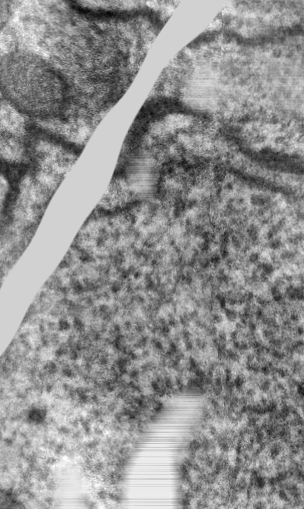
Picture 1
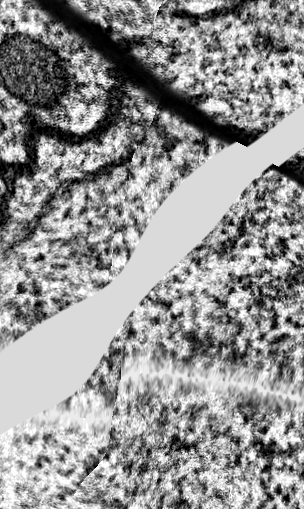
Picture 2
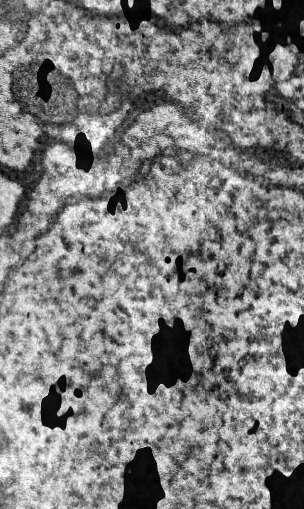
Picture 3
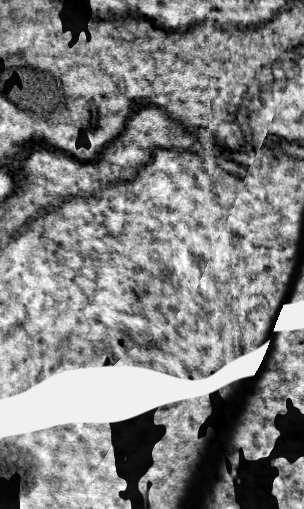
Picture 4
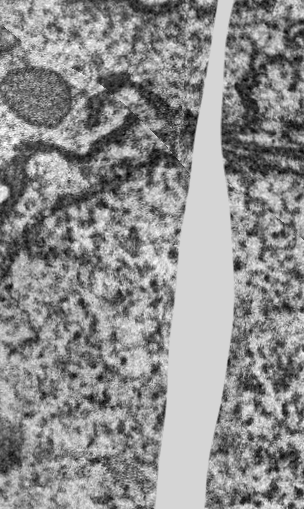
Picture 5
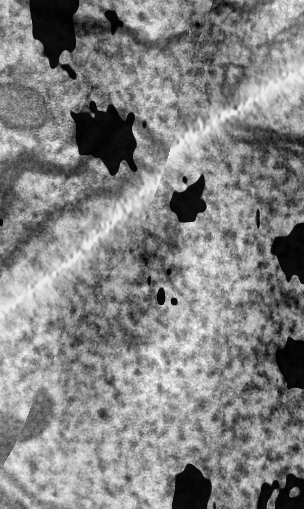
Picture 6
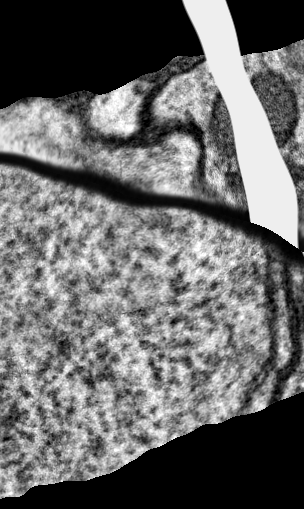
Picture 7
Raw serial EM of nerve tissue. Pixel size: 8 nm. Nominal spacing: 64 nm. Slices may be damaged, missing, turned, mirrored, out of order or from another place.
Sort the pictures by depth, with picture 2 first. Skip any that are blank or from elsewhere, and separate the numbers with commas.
2, 1, 3, 7, 5, 4, 6

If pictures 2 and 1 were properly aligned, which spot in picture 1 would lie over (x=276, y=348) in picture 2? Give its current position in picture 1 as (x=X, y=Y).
(x=262, y=376)

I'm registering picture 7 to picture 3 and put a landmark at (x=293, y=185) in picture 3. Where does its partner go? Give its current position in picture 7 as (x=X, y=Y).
(x=274, y=345)

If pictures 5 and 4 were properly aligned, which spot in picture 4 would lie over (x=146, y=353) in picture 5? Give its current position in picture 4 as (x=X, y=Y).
(x=194, y=334)

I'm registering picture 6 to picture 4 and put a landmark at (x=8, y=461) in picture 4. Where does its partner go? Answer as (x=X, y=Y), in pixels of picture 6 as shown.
(x=5, y=436)

